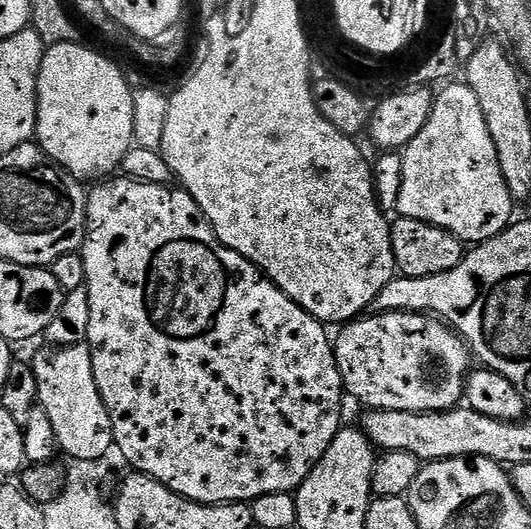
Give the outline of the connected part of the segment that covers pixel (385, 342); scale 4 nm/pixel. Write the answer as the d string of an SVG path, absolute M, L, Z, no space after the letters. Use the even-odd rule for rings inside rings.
M128 178L117 179L106 179L94 187L98 187L94 192L92 189L88 193L85 205L85 242L79 249L83 258L80 271L85 275L83 291L89 297L91 306L91 326L87 326L87 343L95 370L95 386L99 386L103 406L107 406L107 414L111 418L113 443L121 449L133 472L155 478L175 494L197 504L251 502L263 494L296 493L342 427L340 404L343 383L359 403L383 410L447 412L462 403L465 381L471 371L471 353L468 344L448 324L420 312L369 314L346 323L338 331L342 332L337 336L336 360L326 325L307 314L293 299L283 294L277 284L247 258L222 244L191 193L180 186L144 184Z

